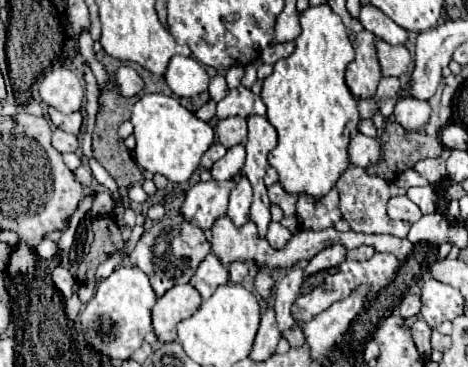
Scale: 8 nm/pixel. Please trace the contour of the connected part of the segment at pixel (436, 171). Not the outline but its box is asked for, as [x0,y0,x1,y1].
[413,158,447,184]

